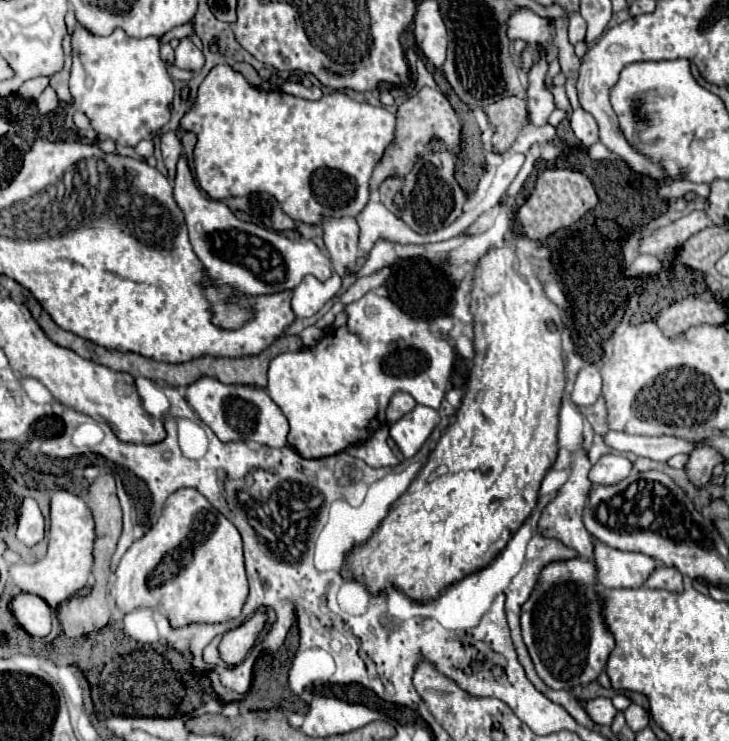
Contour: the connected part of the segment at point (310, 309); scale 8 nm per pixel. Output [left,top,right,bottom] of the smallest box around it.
[291,273,341,317]

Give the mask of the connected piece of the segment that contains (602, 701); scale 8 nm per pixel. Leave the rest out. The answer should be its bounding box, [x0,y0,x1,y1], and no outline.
[585,697,617,725]

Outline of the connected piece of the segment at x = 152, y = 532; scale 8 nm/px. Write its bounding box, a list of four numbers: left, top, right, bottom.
[109,489,249,627]

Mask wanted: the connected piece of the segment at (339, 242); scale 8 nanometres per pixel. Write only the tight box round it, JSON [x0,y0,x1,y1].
[323,217,359,275]

